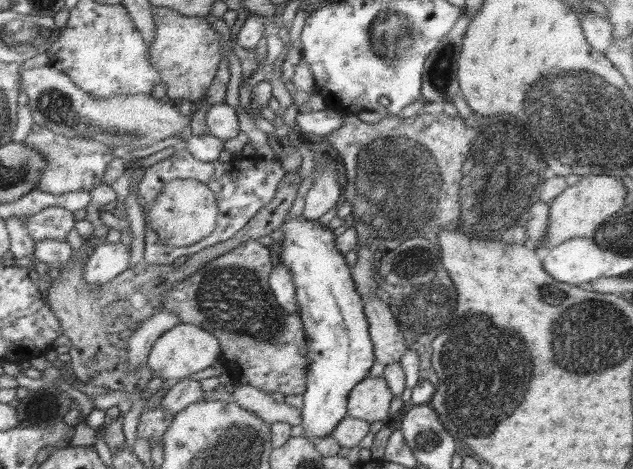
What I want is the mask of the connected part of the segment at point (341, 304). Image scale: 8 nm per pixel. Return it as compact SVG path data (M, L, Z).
M297 216L282 225L282 234L280 263L292 273L309 360L306 390L302 394L304 404L300 409L302 435L322 438L330 436L346 416L348 395L354 385L369 376L376 355L363 302L350 274L351 267L337 249L333 232L319 221Z

